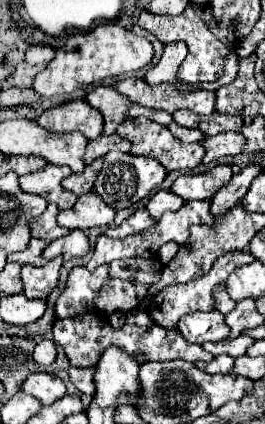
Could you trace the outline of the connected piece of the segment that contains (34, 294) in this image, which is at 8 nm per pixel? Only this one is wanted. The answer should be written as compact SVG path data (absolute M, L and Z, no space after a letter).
M55 257L43 267L33 267L33 265L23 265L21 277L25 285L25 295L29 299L47 299L49 293L57 287L59 283L59 269L61 269L63 259Z

